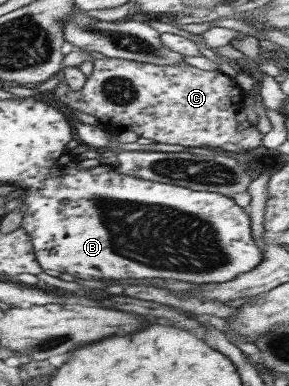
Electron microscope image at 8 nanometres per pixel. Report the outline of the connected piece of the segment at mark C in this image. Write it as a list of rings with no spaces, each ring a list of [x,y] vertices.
[[[104,58],[93,59],[92,71],[85,77],[80,89],[71,90],[63,79],[61,72],[56,73],[58,84],[53,88],[54,97],[61,101],[70,110],[80,111],[86,115],[93,115],[105,129],[115,131],[134,131],[138,137],[152,139],[155,143],[181,145],[185,148],[211,148],[246,152],[261,145],[262,134],[254,128],[244,124],[240,126],[235,118],[238,111],[243,110],[242,89],[230,78],[217,70],[205,71],[190,66],[182,61],[173,65],[152,65],[125,59]]]

